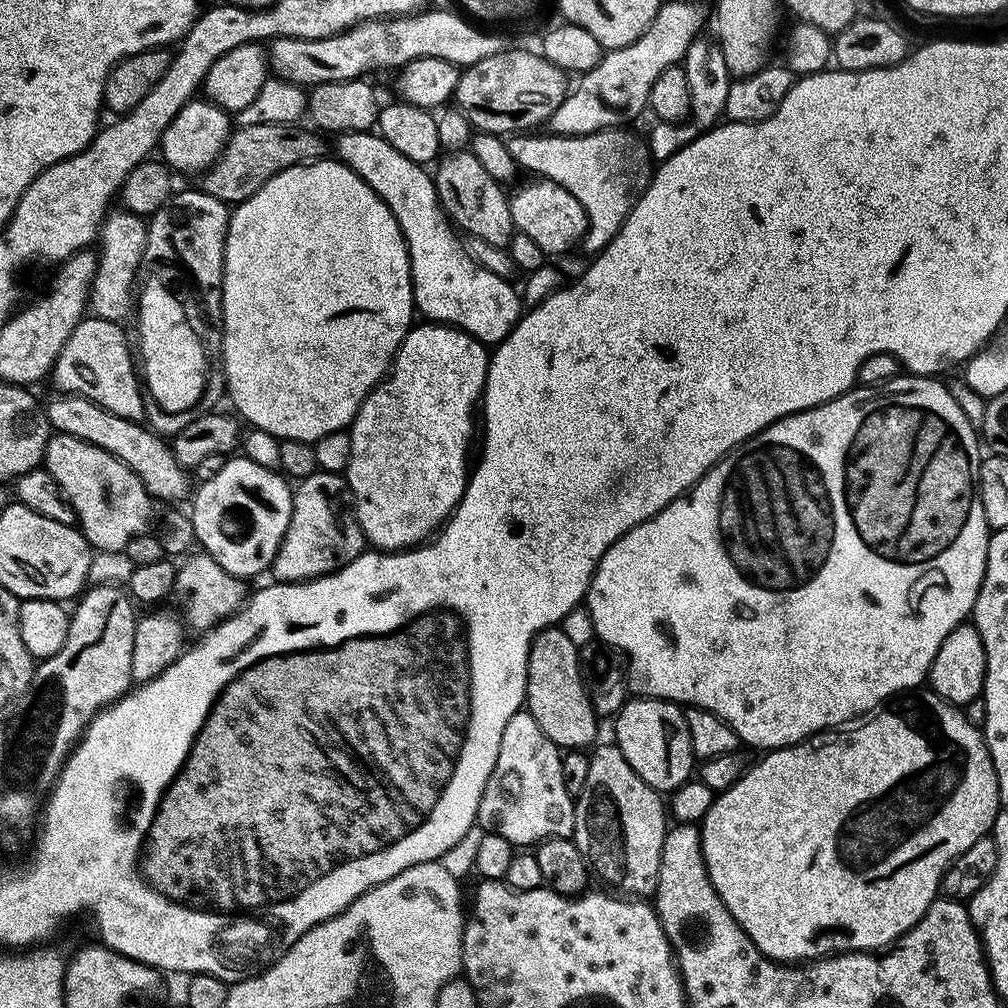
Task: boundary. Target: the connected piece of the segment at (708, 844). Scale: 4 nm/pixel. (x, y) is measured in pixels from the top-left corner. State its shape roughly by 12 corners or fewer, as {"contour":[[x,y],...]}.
{"contour":[[931,690],[698,827],[763,956],[895,945],[1002,805]]}

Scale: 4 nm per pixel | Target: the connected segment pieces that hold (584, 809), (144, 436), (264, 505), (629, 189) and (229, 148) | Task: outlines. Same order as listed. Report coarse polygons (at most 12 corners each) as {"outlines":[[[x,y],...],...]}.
{"outlines":[[[608,742],[593,747],[570,837],[628,898],[658,882],[670,818]],[[84,396],[47,403],[51,427],[126,462],[157,501],[189,473],[151,428]],[[243,454],[191,497],[197,545],[232,576],[267,573],[293,489]],[[627,127],[516,134],[510,158],[570,190],[582,248],[618,234],[654,171]],[[237,127],[203,191],[229,206],[325,155],[315,131]]]}

